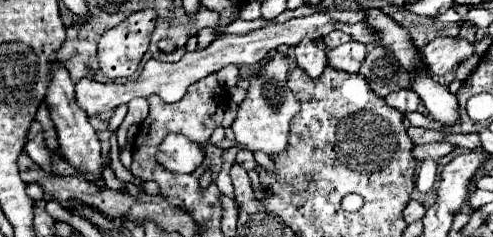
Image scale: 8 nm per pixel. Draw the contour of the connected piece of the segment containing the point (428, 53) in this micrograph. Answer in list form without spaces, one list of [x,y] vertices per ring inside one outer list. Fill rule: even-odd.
[[[436,37],[422,49],[420,55],[430,73],[446,75],[472,55],[472,43],[462,37]]]

